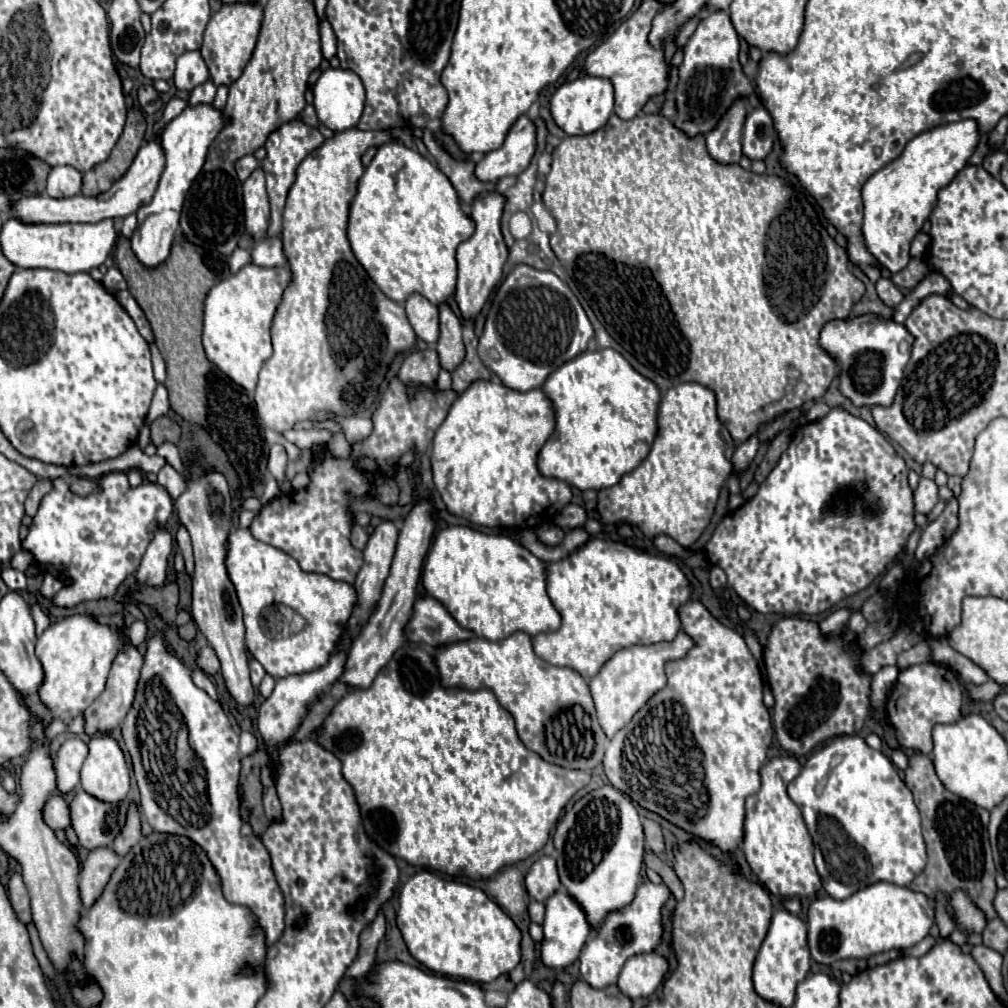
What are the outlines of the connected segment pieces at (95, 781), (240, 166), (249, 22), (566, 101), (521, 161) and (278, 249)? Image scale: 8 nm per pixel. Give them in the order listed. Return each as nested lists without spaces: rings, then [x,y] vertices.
[[[92,736],[88,758],[80,772],[84,792],[102,802],[122,802],[130,790],[130,774],[118,742],[108,736]]]
[[[252,154],[242,156],[242,158],[236,162],[236,174],[238,174],[238,178],[244,182],[244,180],[252,174],[252,170],[258,168],[258,164],[260,164],[260,162],[258,162]]]
[[[260,2],[258,4],[222,4],[222,8],[212,14],[204,32],[204,42],[200,52],[210,70],[210,78],[214,80],[216,86],[220,84],[230,86],[236,78],[240,78],[246,62],[254,52],[262,18],[264,18],[264,10]]]
[[[584,74],[582,78],[576,78],[574,82],[562,84],[556,94],[550,100],[550,110],[556,120],[556,124],[566,134],[592,134],[600,130],[608,118],[614,114],[614,86],[610,80],[600,76]]]
[[[522,114],[510,128],[504,146],[492,150],[476,164],[476,178],[484,182],[496,182],[504,176],[518,176],[524,172],[536,152],[536,126]]]
[[[264,238],[254,244],[252,258],[256,266],[286,266],[286,256],[280,238]]]

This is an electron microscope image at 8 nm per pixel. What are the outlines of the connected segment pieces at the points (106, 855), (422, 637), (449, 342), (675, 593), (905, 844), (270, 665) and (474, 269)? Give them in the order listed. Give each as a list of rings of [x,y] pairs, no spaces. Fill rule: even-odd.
[[[110,846],[94,848],[88,852],[80,870],[80,884],[78,884],[84,910],[88,910],[94,904],[94,900],[102,894],[106,882],[110,880],[120,860],[122,856],[118,856]]]
[[[426,596],[414,604],[412,620],[406,626],[406,636],[408,642],[424,642],[432,648],[438,648],[460,640],[470,640],[474,632],[462,628],[438,600]]]
[[[448,302],[438,306],[440,310],[440,338],[436,342],[436,350],[440,354],[440,364],[446,370],[454,370],[464,360],[464,342],[462,342],[462,324],[458,316],[452,312]]]
[[[590,540],[582,548],[572,552],[566,560],[548,564],[546,590],[554,608],[562,616],[562,624],[554,632],[536,634],[532,638],[534,652],[546,662],[576,670],[586,680],[594,678],[600,672],[602,664],[606,664],[606,660],[610,660],[610,656],[614,656],[614,652],[622,648],[674,640],[680,630],[678,606],[684,604],[692,594],[692,586],[676,562],[662,556],[640,554],[626,544],[612,540]]]
[[[836,736],[818,748],[806,760],[800,774],[788,784],[788,796],[802,810],[808,832],[816,846],[814,862],[822,878],[822,886],[832,898],[844,900],[876,882],[908,886],[926,866],[926,846],[920,832],[920,814],[912,800],[912,792],[898,776],[894,764],[882,752],[870,748],[864,738]]]
[[[242,528],[228,536],[226,570],[242,606],[246,646],[270,676],[278,680],[288,674],[312,672],[328,662],[356,602],[350,584],[302,572],[292,556],[256,540],[250,530]],[[280,604],[294,610],[300,620],[286,618],[286,608],[274,608]]]
[[[482,192],[474,198],[472,202],[472,210],[470,210],[470,218],[474,220],[474,234],[464,240],[458,246],[458,286],[456,286],[456,304],[460,308],[460,312],[464,316],[470,316],[470,320],[474,320],[474,316],[482,310],[484,302],[488,300],[490,292],[496,288],[496,284],[502,278],[502,268],[504,262],[508,258],[508,246],[504,242],[502,230],[500,230],[500,220],[502,220],[502,210],[506,204],[506,196],[500,192]]]

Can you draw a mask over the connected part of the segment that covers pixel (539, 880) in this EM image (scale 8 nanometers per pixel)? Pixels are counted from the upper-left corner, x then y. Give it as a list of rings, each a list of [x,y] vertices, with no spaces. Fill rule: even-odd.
[[[550,856],[538,858],[526,874],[526,890],[528,890],[530,898],[544,902],[558,888],[560,888],[560,878],[556,872],[556,862]]]

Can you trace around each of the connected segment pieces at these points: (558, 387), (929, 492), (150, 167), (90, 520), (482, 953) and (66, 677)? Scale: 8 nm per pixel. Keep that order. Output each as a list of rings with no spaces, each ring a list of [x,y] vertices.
[[[616,350],[582,352],[570,362],[554,370],[542,384],[542,392],[554,408],[554,434],[538,452],[538,472],[546,478],[558,478],[578,490],[600,490],[614,486],[620,476],[634,470],[650,452],[658,432],[656,416],[660,406],[660,392],[656,384],[638,374]]]
[[[920,478],[918,490],[914,492],[914,502],[916,502],[916,512],[928,514],[934,508],[934,504],[938,502],[938,486],[936,486],[936,482],[928,480],[928,478]]]
[[[152,134],[150,140],[140,146],[132,166],[128,172],[112,184],[108,192],[102,192],[94,198],[86,198],[82,194],[76,194],[72,198],[50,198],[50,196],[28,196],[14,202],[14,218],[22,222],[34,222],[34,224],[60,224],[60,222],[100,222],[106,218],[126,218],[128,214],[136,214],[140,206],[148,204],[156,192],[160,174],[164,170],[164,150],[160,144],[160,134]]]
[[[124,472],[104,474],[98,480],[100,490],[90,494],[88,498],[74,496],[68,488],[66,478],[56,478],[56,480],[52,480],[52,484],[54,484],[54,490],[44,496],[40,510],[34,516],[34,522],[30,526],[30,532],[28,532],[26,540],[22,542],[22,550],[30,552],[42,564],[64,564],[66,566],[64,574],[68,578],[72,578],[74,584],[66,586],[64,590],[60,590],[54,596],[54,600],[52,600],[54,606],[72,608],[84,600],[112,598],[118,592],[120,584],[126,582],[132,574],[136,574],[140,560],[142,560],[150,540],[154,538],[154,532],[158,528],[162,528],[166,524],[166,520],[170,518],[174,502],[170,498],[168,490],[164,486],[152,484],[152,482],[144,482],[138,488],[130,488]]]
[[[422,870],[402,884],[396,898],[396,924],[408,952],[428,970],[448,978],[484,984],[518,966],[520,930],[480,888],[446,882],[434,872]]]
[[[84,614],[56,620],[36,642],[36,656],[44,672],[44,680],[38,686],[38,700],[50,708],[56,720],[70,720],[82,714],[102,694],[116,652],[118,636],[110,626],[96,624]]]

